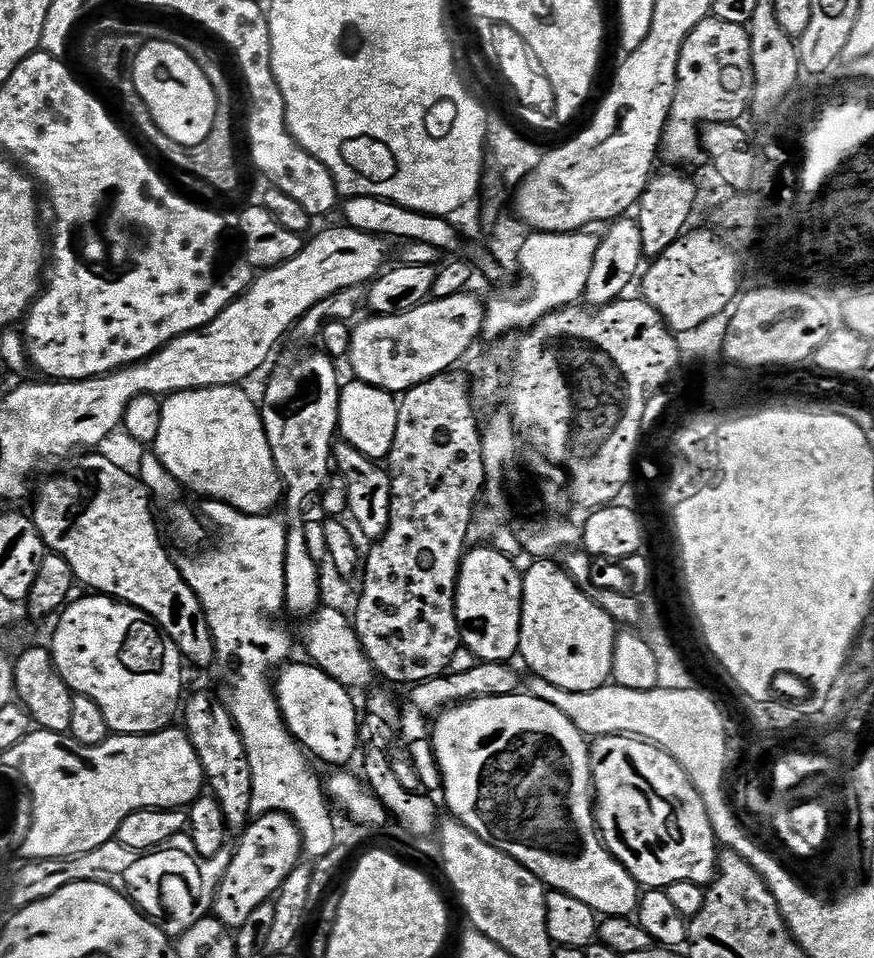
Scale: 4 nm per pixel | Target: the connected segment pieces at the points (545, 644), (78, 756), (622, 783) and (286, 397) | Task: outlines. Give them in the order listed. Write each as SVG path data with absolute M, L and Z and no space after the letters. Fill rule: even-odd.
M536 560L529 563L530 566L523 573L524 577L524 601L522 602L522 622L520 623L520 651L519 659L524 659L524 664L529 668L533 677L540 677L546 682L553 683L554 686L561 687L562 690L570 692L588 692L598 690L612 680L612 667L614 666L614 646L618 635L618 625L612 620L606 610L602 610L593 602L586 593L571 579L565 569L559 563L549 560Z
M169 726L163 732L151 732L148 736L112 734L96 748L87 748L58 732L29 732L11 751L11 755L22 762L22 774L32 792L36 792L36 828L32 828L24 852L28 852L28 856L54 856L58 860L84 856L104 843L115 841L118 826L122 826L130 814L184 810L195 803L205 791L205 774L188 733L183 727L176 727Z
M629 735L597 736L591 741L590 755L592 757L592 790L594 793L594 807L596 809L596 827L605 847L617 861L628 871L641 889L666 890L674 882L690 881L701 886L709 885L717 873L717 859L719 847L713 832L708 810L703 804L702 796L683 766L668 752L644 739L633 738Z
M325 353L310 354L296 358L288 356L275 368L266 388L260 406L263 426L275 465L278 466L281 480L285 486L285 499L297 500L299 509L307 509L308 502L323 491L330 478L332 457L336 444L336 428L340 426L340 386L336 378L336 364Z

